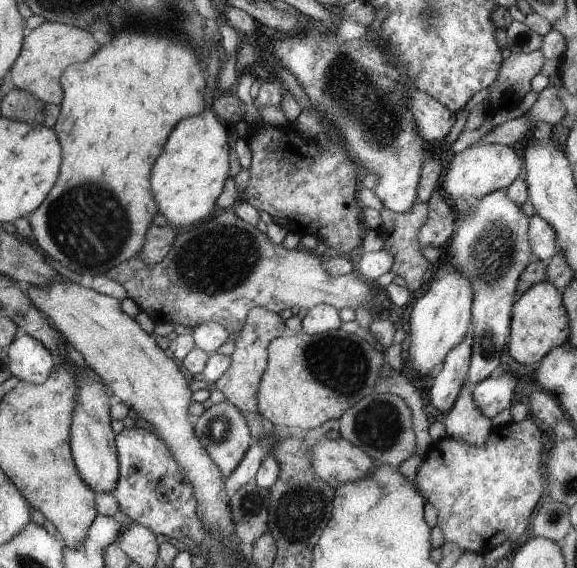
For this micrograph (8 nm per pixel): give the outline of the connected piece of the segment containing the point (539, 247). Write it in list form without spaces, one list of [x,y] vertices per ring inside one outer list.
[[[535,215],[535,217],[529,219],[527,235],[529,235],[531,251],[533,251],[533,255],[535,255],[537,261],[547,263],[553,255],[557,255],[561,251],[553,227],[547,225],[547,221],[543,217],[539,217],[539,215]]]

